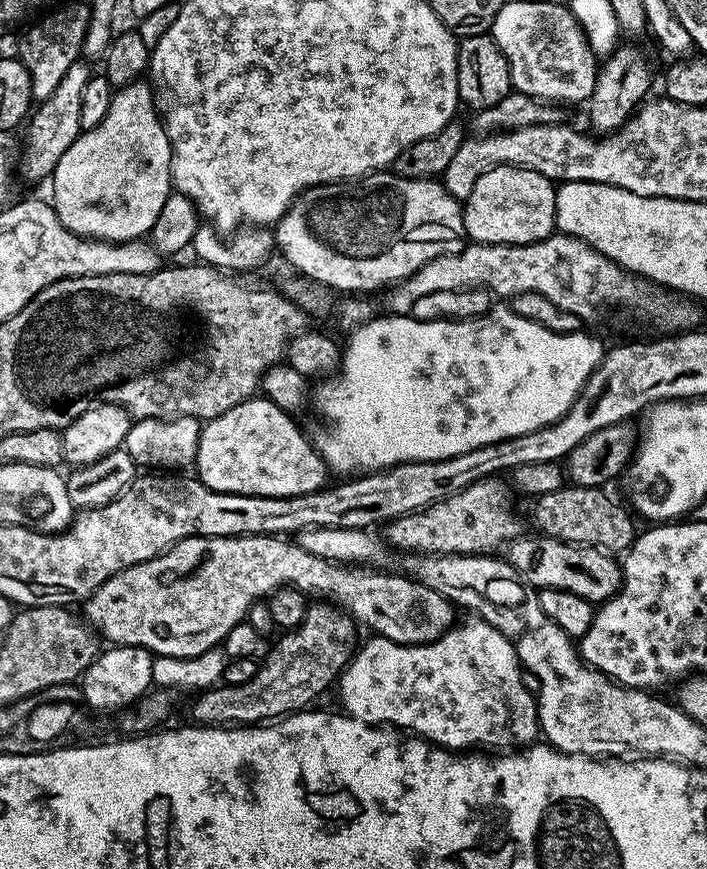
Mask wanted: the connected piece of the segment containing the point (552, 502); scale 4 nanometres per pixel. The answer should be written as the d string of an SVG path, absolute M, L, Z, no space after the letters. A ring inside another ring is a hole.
M565 486L554 490L550 494L542 494L531 501L532 520L536 523L535 531L545 536L552 536L556 540L564 540L567 544L585 544L591 548L600 548L609 554L623 554L632 547L632 541L638 535L638 527L632 519L633 513L623 503L611 500L604 493L603 487L598 488L577 488Z

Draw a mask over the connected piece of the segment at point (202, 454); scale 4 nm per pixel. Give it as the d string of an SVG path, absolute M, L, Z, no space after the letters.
M257 394L207 421L200 429L195 475L210 490L239 496L297 496L329 483L330 469L293 417Z

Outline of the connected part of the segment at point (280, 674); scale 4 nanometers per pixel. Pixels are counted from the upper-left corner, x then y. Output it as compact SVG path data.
M327 602L309 603L306 618L295 630L283 633L280 641L275 641L274 646L269 647L268 657L259 661L254 678L250 682L242 682L242 686L213 686L201 691L200 696L192 704L192 716L200 726L260 726L265 722L275 722L285 716L291 716L297 712L303 712L315 696L320 696L328 687L337 683L338 677L348 661L354 655L357 647L357 625L347 612L339 609L334 604Z

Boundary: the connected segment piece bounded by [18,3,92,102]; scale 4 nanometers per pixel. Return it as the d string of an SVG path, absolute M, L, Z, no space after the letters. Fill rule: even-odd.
M87 3L68 4L49 16L44 16L20 40L18 59L26 66L32 83L32 99L39 102L50 98L58 90L58 82L66 78L70 66L74 66L82 56L82 42L86 38L88 19L92 9Z

